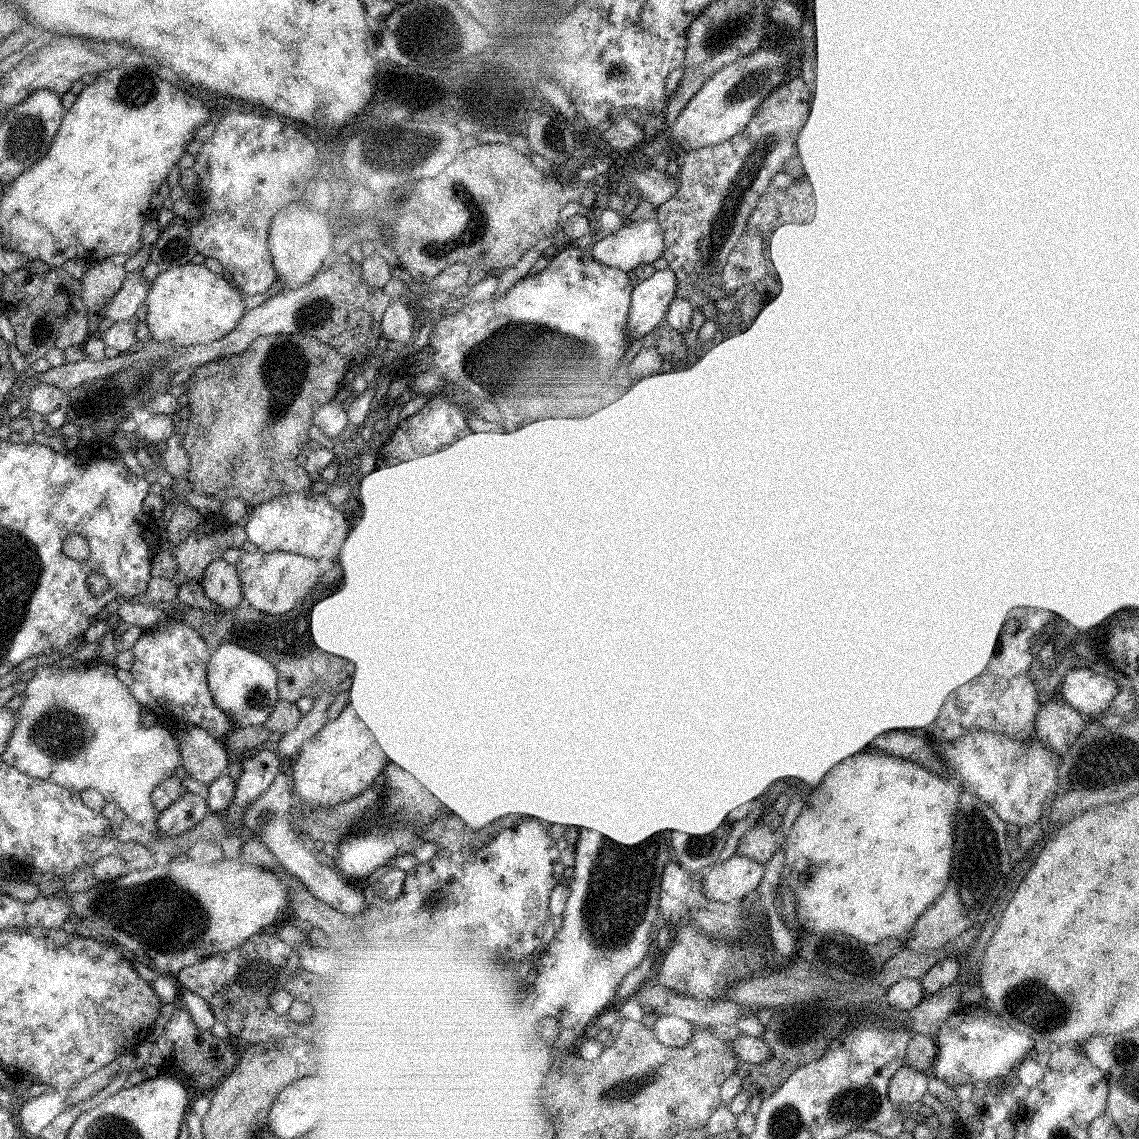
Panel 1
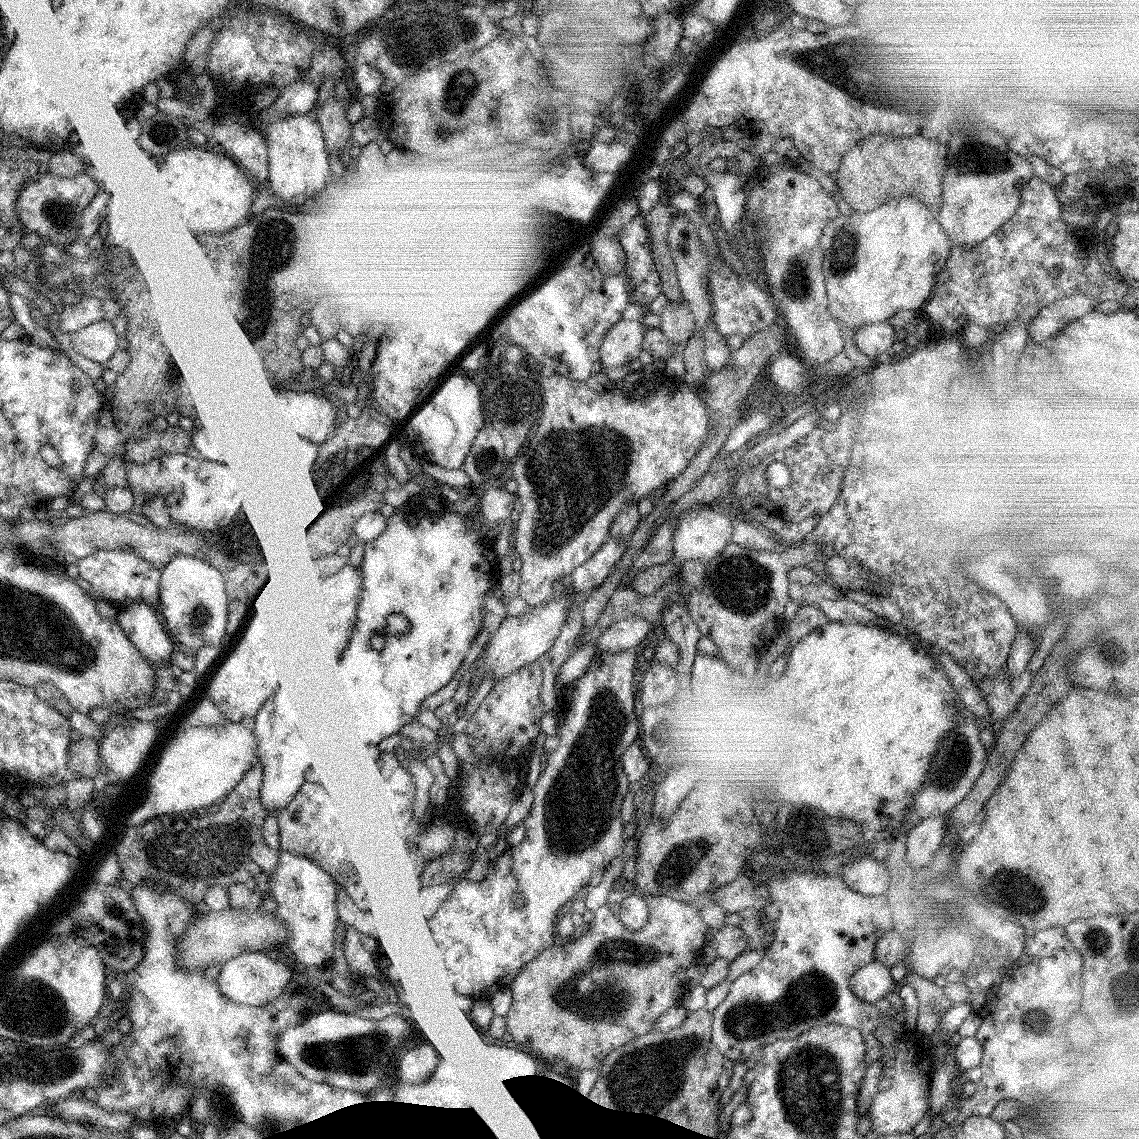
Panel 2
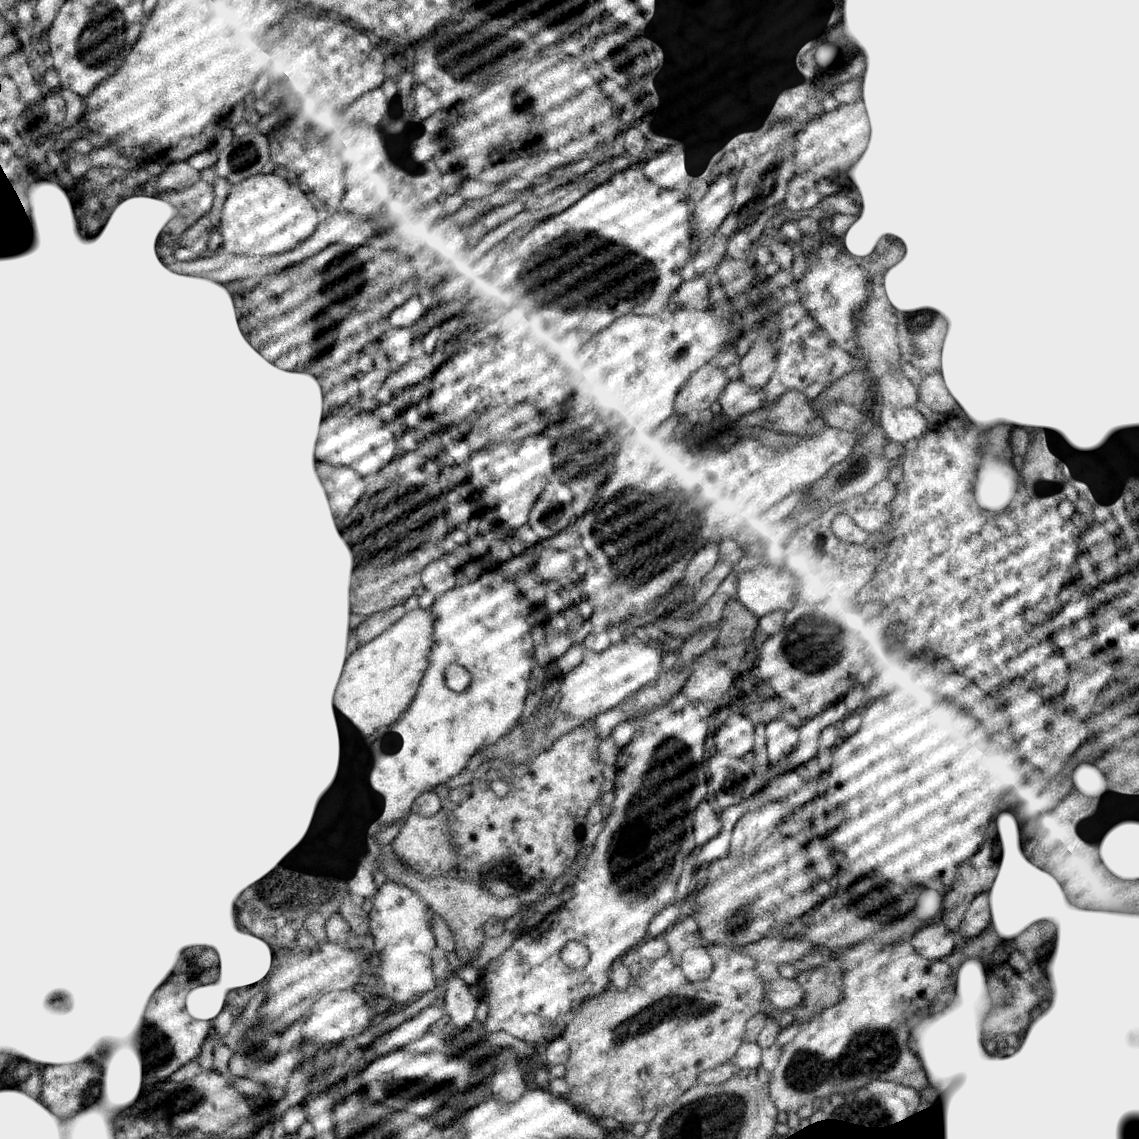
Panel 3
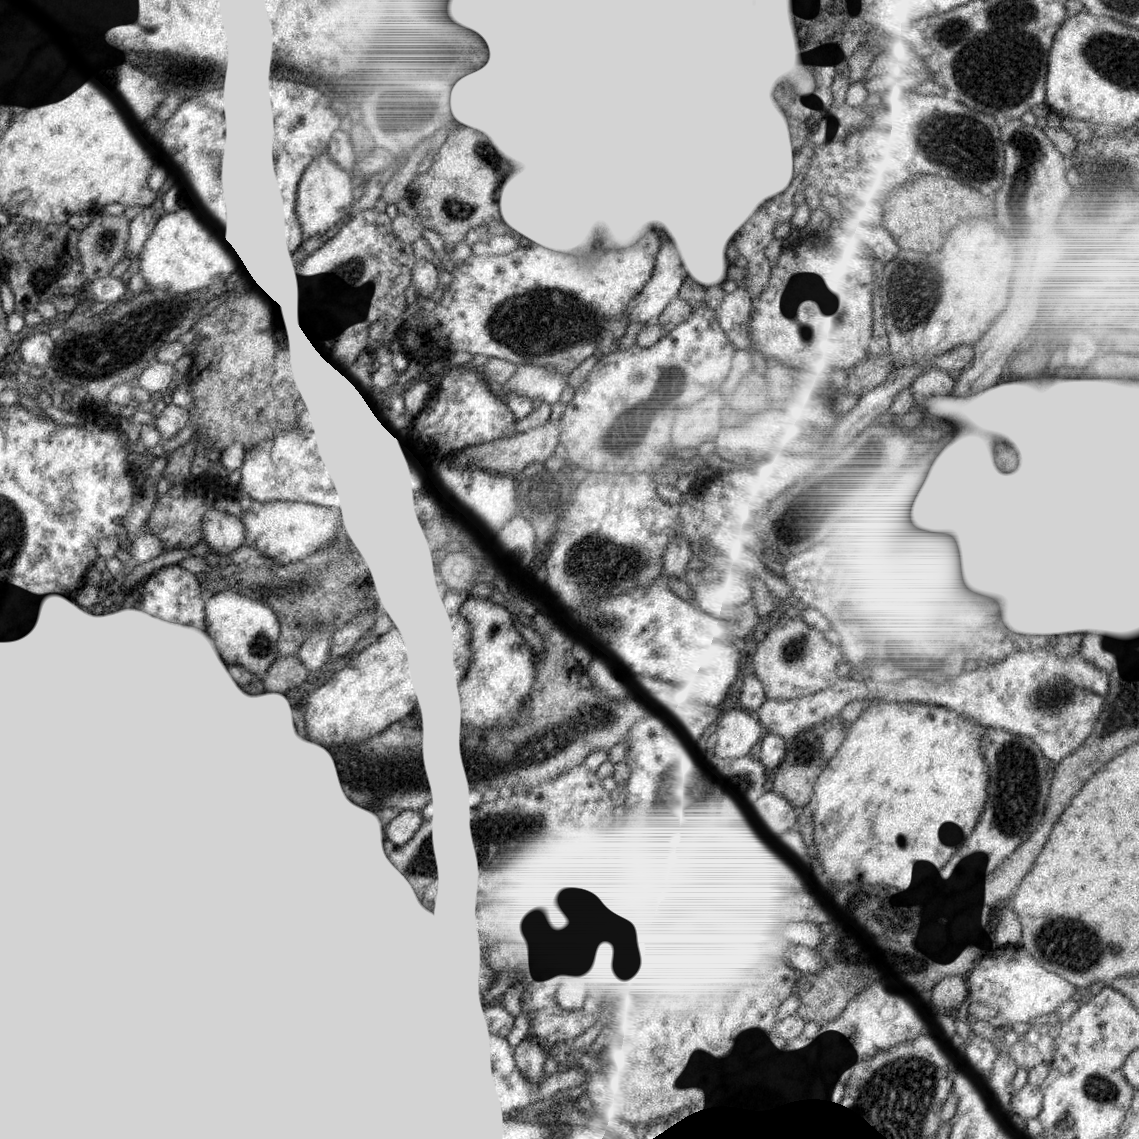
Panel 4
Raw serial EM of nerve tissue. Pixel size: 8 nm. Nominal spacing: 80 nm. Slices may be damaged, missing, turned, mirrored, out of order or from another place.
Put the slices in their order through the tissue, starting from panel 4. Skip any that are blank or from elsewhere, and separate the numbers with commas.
4, 1, 3, 2

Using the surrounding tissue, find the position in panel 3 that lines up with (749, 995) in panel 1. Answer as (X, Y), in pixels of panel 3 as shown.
(777, 934)

